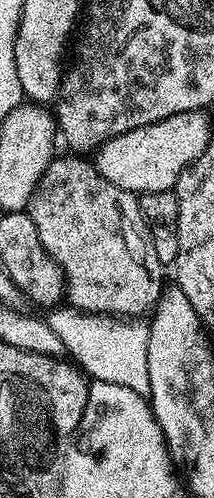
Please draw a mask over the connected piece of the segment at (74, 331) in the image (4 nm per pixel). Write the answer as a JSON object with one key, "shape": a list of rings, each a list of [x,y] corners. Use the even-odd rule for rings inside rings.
{"shape":[[[54,307],[47,313],[50,314],[45,314],[44,320],[48,327],[60,337],[69,360],[87,378],[104,383],[120,383],[120,387],[128,387],[129,390],[136,391],[136,395],[149,398],[148,335],[150,330],[145,324],[136,319],[81,313],[78,309],[69,307]]]}

